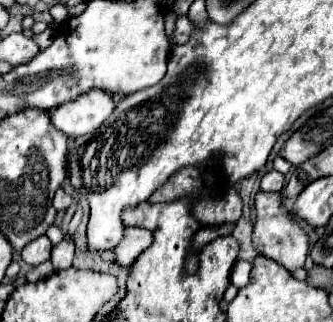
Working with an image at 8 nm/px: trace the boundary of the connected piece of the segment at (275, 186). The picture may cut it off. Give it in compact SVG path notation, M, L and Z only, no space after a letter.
M271 170L261 178L261 190L263 192L279 192L283 188L283 184L285 184L285 176L277 170Z

